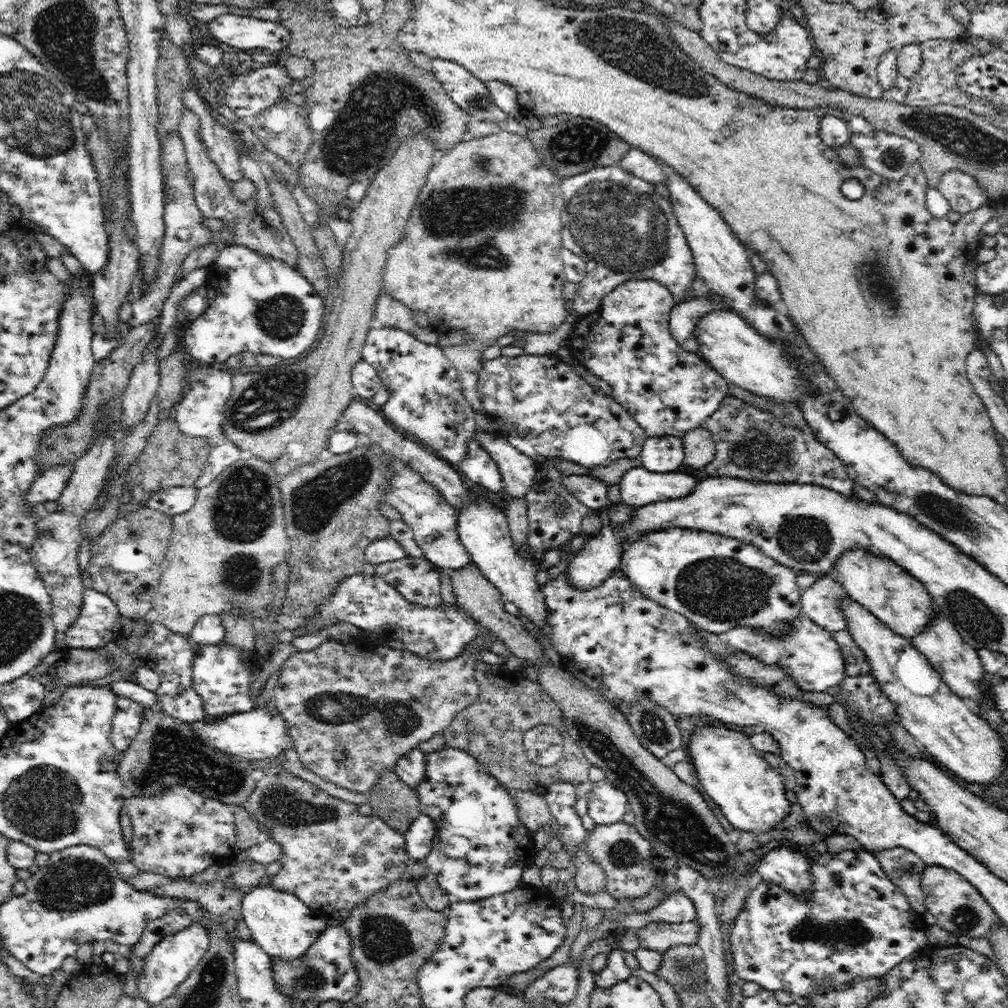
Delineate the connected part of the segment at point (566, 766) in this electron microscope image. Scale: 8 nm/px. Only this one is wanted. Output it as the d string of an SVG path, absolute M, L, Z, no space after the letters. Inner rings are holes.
M480 661L475 666L475 677L480 687L479 699L458 712L450 726L442 732L448 747L465 750L474 756L498 783L512 791L546 789L560 782L574 785L589 782L590 761L569 735L558 703L540 683L530 681L521 670L506 669L506 663L488 664ZM541 725L556 726L564 739L562 756L553 766L534 764L523 745L525 732Z

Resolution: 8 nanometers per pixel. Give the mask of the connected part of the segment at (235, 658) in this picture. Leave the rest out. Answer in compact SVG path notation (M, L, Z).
M218 642L218 644L208 644L208 646L194 645L194 660L192 660L192 688L198 693L198 697L204 703L204 713L206 713L205 720L215 721L216 719L223 719L227 716L236 713L245 713L252 710L256 706L256 697L250 694L250 681L252 674L258 666L252 667L251 671L248 669L247 662L250 661L251 655L246 658L243 652L237 646L231 646L225 642Z

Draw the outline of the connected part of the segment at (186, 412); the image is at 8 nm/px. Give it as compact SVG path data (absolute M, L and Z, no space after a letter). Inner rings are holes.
M192 366L187 378L187 389L174 406L172 416L180 431L188 437L206 438L211 446L224 438L224 404L232 394L232 373L224 366Z

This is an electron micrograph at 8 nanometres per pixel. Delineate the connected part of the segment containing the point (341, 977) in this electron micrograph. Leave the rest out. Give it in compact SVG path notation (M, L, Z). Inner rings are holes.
M340 924L329 925L326 930L322 930L322 934L314 940L314 944L300 958L282 960L282 958L272 956L270 958L272 971L274 971L274 981L276 981L278 991L290 998L300 999L304 1004L308 1000L314 1000L319 1004L331 1000L338 1000L341 1003L352 1000L358 994L360 985L358 985L354 961L350 958L350 950L352 950L350 933L346 931L344 925Z

